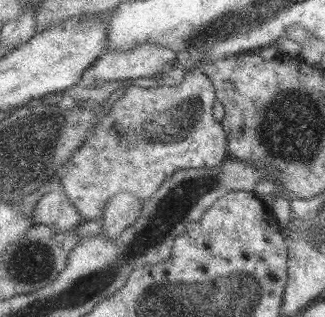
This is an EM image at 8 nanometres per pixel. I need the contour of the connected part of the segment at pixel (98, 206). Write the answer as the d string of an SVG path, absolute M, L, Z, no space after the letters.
M194 63L195 67L192 71L188 71L184 76L183 81L175 86L160 86L157 88L140 88L140 86L131 86L123 89L122 95L112 105L111 110L103 117L99 124L95 127L93 132L87 138L85 145L75 152L75 155L67 162L66 168L63 169L60 183L63 185L63 192L68 195L68 198L76 205L78 212L81 212L86 220L99 220L102 218L105 209L109 206L109 202L113 197L122 192L129 192L134 194L137 198L141 198L144 202L154 198L159 188L166 182L173 174L179 170L192 168L212 168L218 166L222 161L226 160L228 155L226 133L222 123L216 122L212 118L212 104L214 104L215 93L212 87L211 80L200 72L197 67L199 63Z

